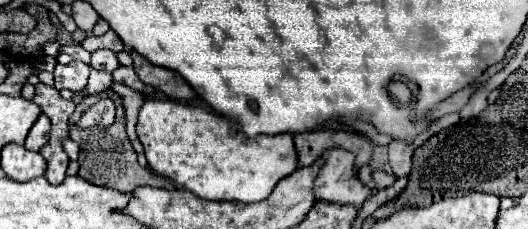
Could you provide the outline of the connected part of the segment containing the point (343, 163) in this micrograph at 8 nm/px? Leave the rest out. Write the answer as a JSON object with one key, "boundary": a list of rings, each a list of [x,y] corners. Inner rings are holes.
{"boundary":[[[327,150],[323,160],[325,164],[321,166],[313,184],[315,200],[325,200],[331,204],[353,204],[359,212],[367,200],[369,188],[363,186],[353,172],[351,152]]]}

